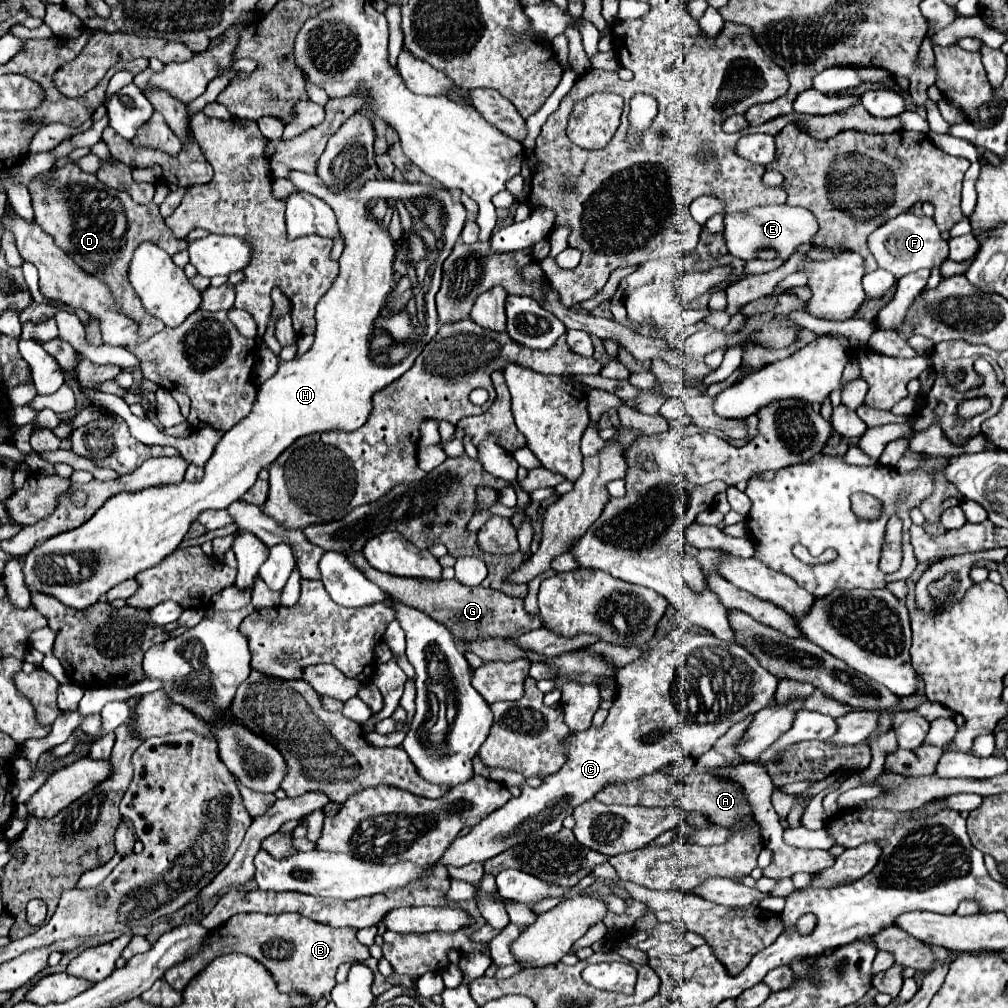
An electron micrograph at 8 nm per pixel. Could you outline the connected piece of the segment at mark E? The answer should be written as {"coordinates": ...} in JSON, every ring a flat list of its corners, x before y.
{"coordinates":[[782,204,782,206,752,208,748,214,744,212,726,214,722,238,728,252,740,260,754,260,762,250,772,250,778,254,782,262,786,262,794,252,798,252,802,244,812,244,816,234,818,234,818,222,810,210]]}

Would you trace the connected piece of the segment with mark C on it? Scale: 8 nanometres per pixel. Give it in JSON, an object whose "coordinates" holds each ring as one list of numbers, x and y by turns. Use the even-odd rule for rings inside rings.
{"coordinates":[[688,626,672,630,650,650,646,660,638,658,618,670,616,680,618,696,606,722,600,728,572,732,560,742,566,754,564,766,546,776,538,788,524,786,518,798,510,798,466,836,458,836,436,860,438,866,486,862,532,834,556,834,566,814,572,814,576,806,592,800,606,786,636,780,682,758,698,760,734,724,770,706,778,688,778,678,770,676,746,648,716,640,712,634,694,634]]}

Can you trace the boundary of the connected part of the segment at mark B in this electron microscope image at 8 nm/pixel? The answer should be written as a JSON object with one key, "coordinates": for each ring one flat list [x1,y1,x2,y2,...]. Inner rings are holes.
{"coordinates":[[236,914,220,928,222,932,230,932,226,940,218,940,214,948,206,948,206,952,198,952,198,956,190,956,190,960,184,960,182,964,176,964,170,972,166,972,164,980,174,990,182,992,190,978,202,972,214,958,228,952,242,952,270,970,278,984,278,990,286,994,300,992,310,1000,320,1000,330,996,334,988,334,974,340,964,370,958,368,948,356,940,356,928,332,928,300,914]]}

